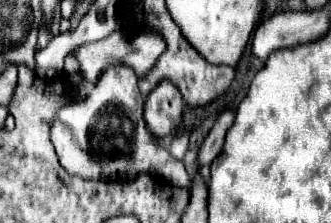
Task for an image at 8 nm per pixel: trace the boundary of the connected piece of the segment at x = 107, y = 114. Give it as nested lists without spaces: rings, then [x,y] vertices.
[[[128,65],[108,67],[86,99],[62,107],[54,119],[50,139],[62,167],[72,175],[94,181],[132,181],[138,173],[162,173],[172,185],[190,189],[192,179],[184,163],[156,143],[146,127],[142,111],[144,97],[138,89],[134,69],[128,69]]]

